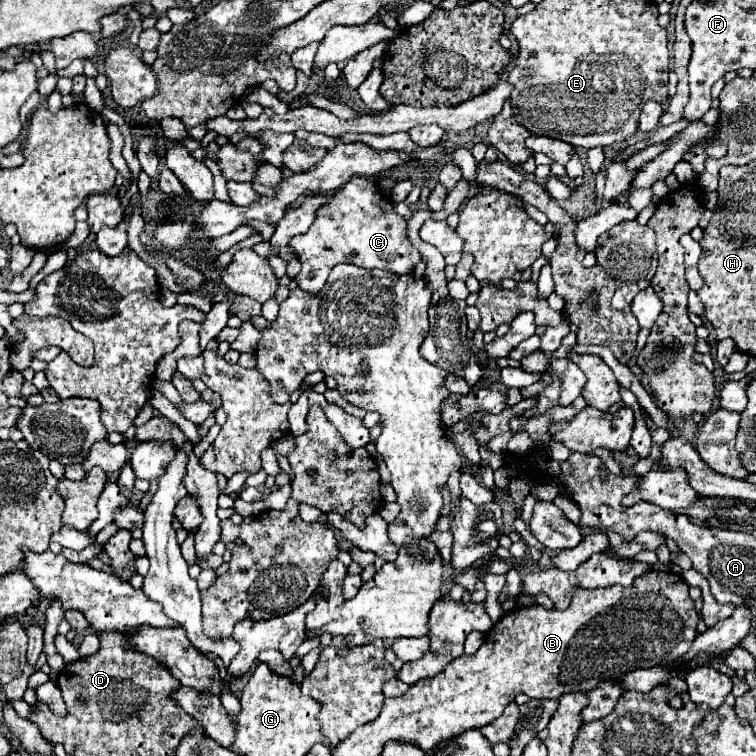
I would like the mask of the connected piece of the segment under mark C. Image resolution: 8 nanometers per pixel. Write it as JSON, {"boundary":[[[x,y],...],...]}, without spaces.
{"boundary":[[[350,178],[342,190],[332,194],[328,206],[320,210],[310,230],[290,240],[288,246],[296,250],[302,264],[302,270],[294,278],[298,288],[318,294],[330,270],[340,262],[368,270],[380,268],[394,274],[408,274],[422,260],[420,252],[408,240],[406,220],[394,210],[390,198],[384,192],[378,192],[378,188],[378,182],[372,178]]]}

